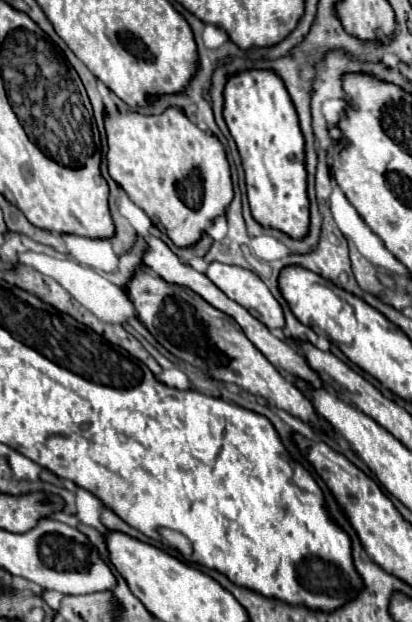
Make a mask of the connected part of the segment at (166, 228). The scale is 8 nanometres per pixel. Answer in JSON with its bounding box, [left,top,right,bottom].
[105,107,233,247]

